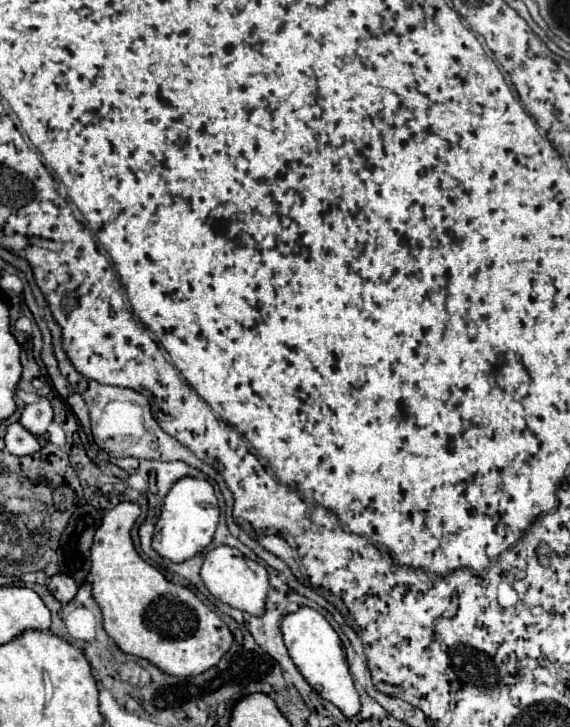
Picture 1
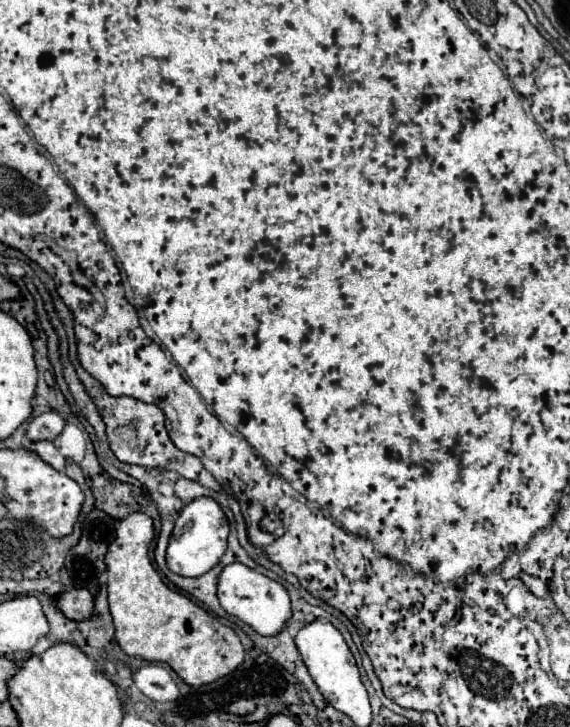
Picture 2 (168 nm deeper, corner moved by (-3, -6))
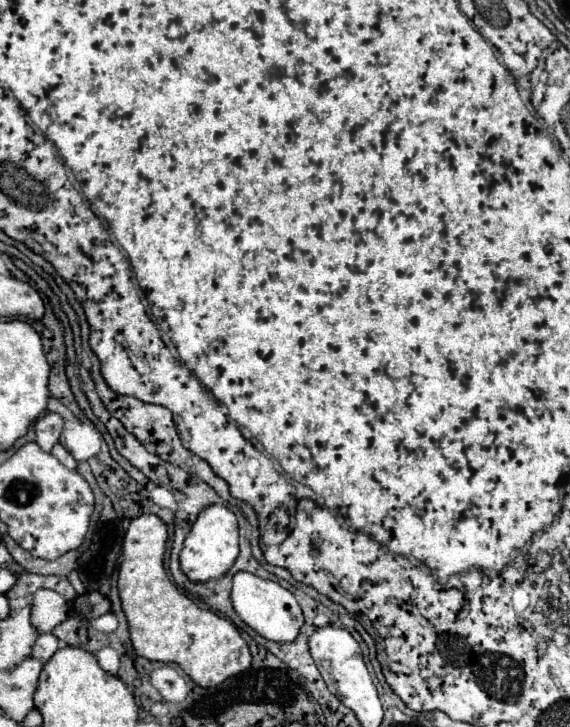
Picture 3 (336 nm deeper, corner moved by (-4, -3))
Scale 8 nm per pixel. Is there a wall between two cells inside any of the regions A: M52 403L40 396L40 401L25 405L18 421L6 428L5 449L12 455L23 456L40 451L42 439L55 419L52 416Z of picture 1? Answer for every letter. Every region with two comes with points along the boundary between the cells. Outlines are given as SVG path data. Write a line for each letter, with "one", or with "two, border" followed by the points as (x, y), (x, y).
A: two, border (17, 421), (29, 430), (40, 438)

